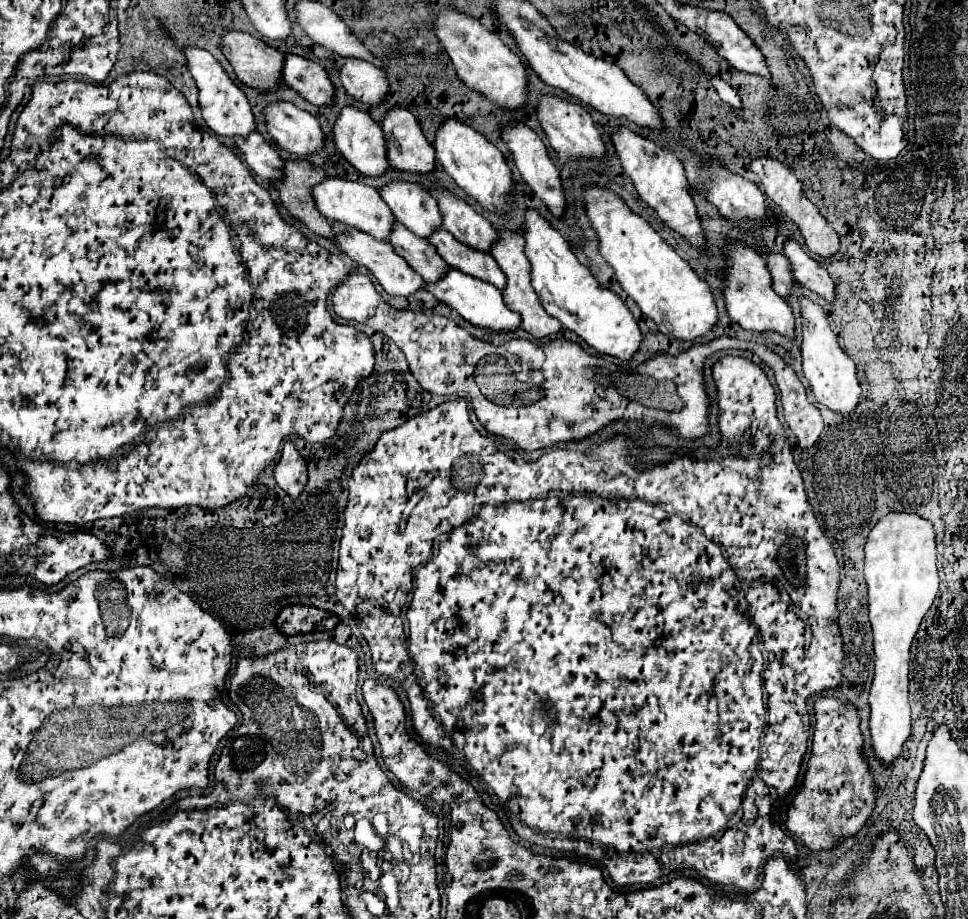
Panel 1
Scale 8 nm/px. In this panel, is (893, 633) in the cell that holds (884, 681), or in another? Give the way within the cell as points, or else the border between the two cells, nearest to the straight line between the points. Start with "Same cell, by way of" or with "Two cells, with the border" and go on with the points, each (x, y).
Same cell, by way of (891, 657)

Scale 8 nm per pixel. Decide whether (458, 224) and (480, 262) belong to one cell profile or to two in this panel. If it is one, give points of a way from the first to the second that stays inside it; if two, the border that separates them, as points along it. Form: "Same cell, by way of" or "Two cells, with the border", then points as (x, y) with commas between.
Two cells, with the border (443, 228), (449, 231), (449, 233), (453, 235), (455, 239), (458, 239), (461, 243), (469, 245), (469, 247), (482, 251), (483, 253), (490, 253)

